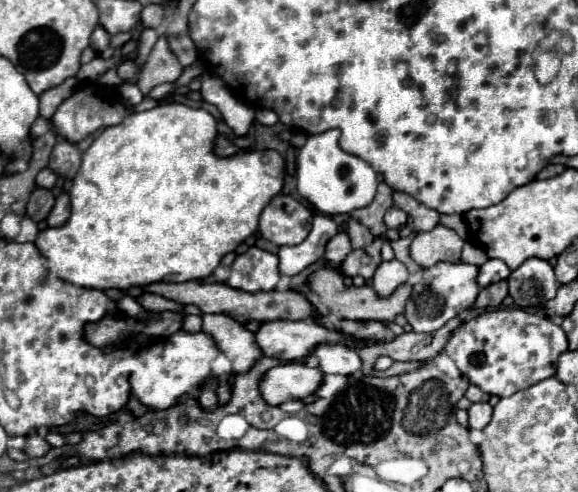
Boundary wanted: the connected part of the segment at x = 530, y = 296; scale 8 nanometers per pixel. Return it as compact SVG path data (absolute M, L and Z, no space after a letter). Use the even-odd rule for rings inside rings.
M527 259L509 275L509 295L521 309L539 307L555 297L559 281L553 267L543 259Z

